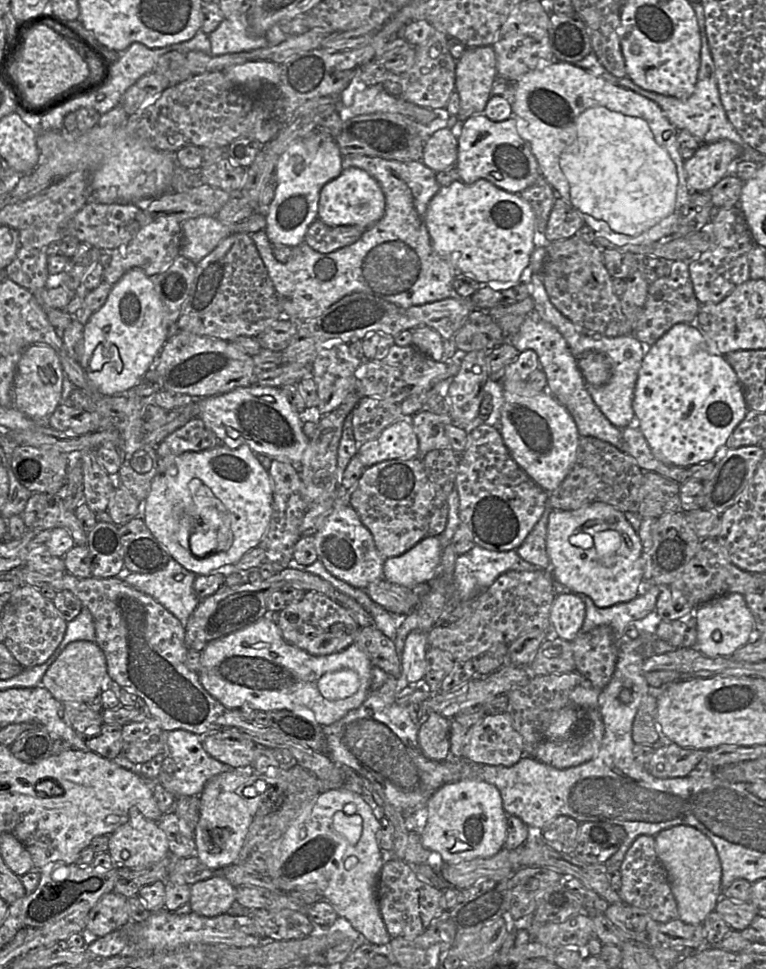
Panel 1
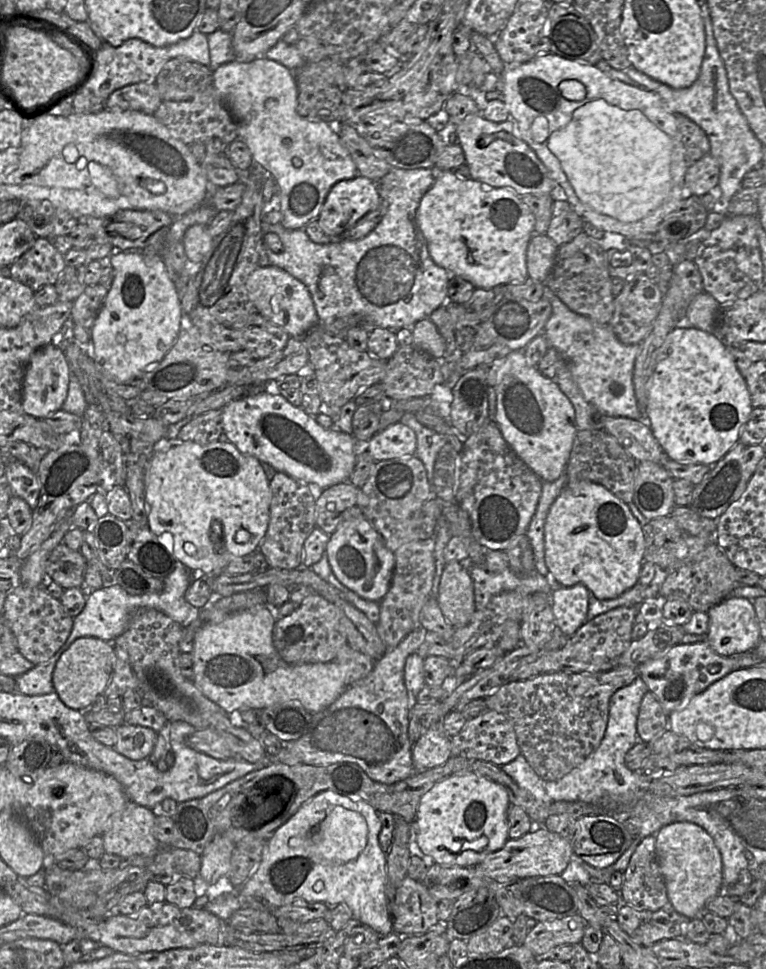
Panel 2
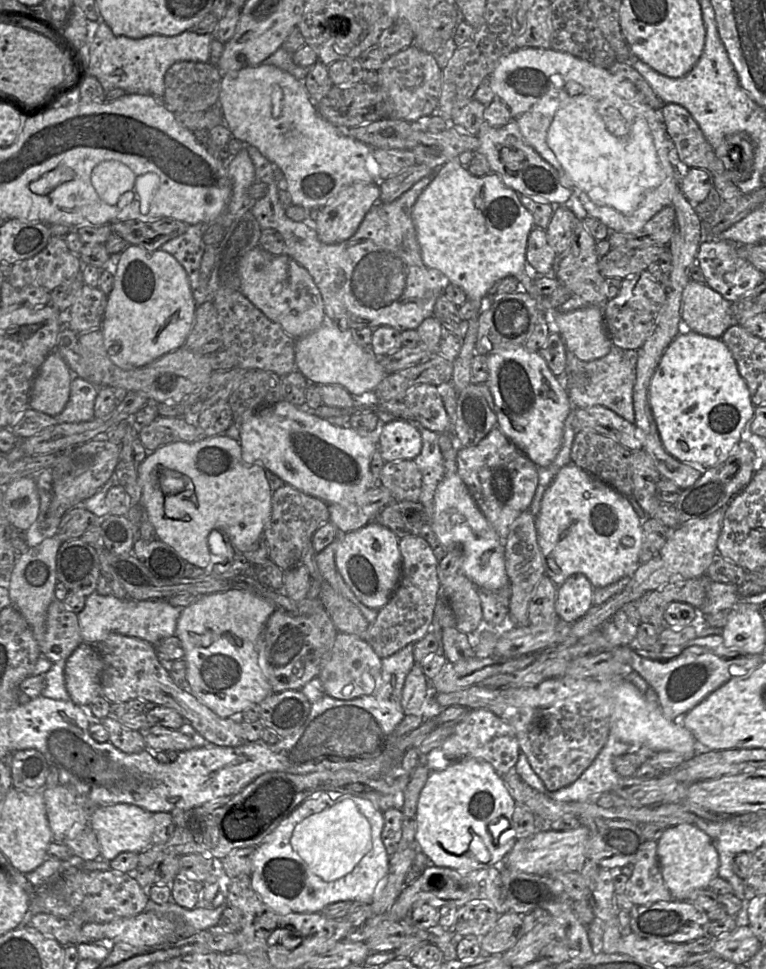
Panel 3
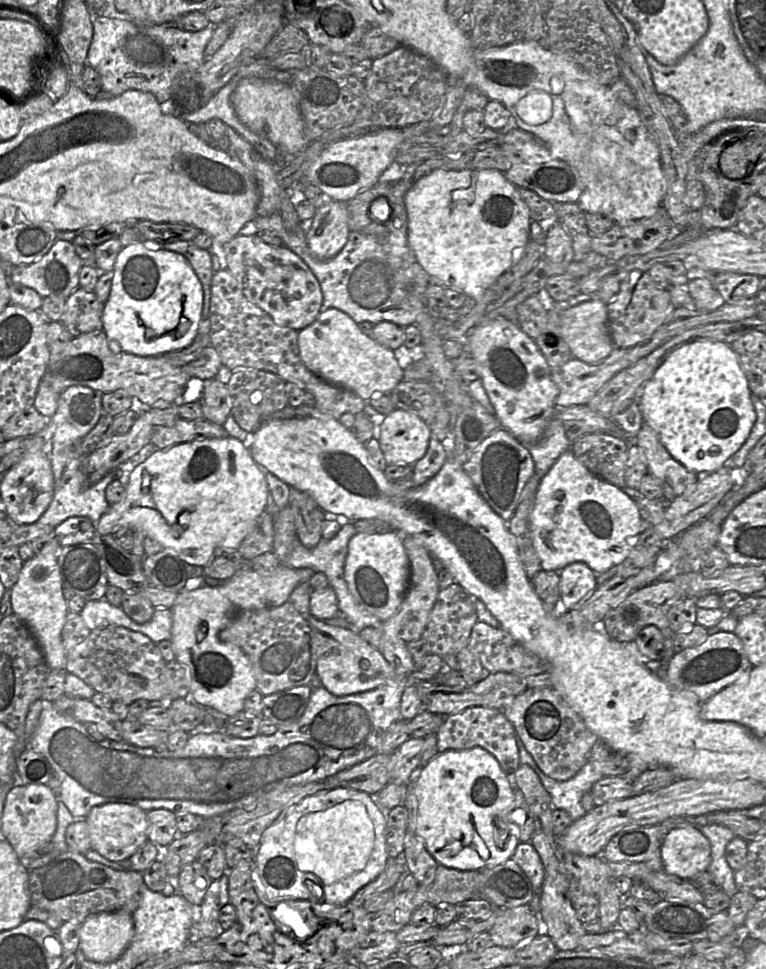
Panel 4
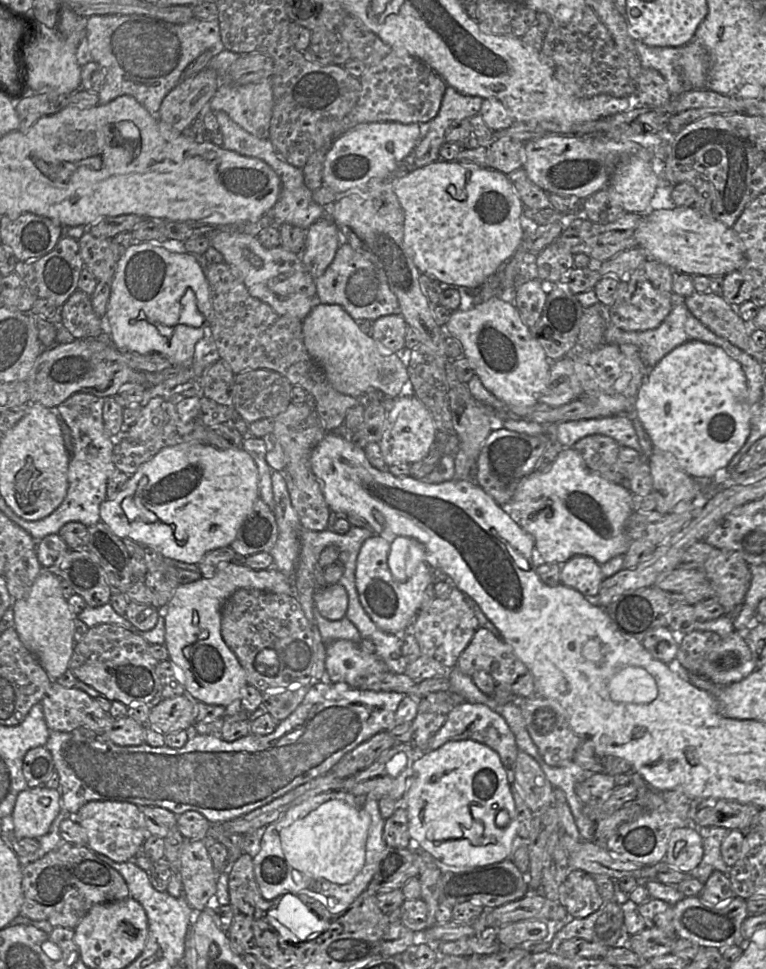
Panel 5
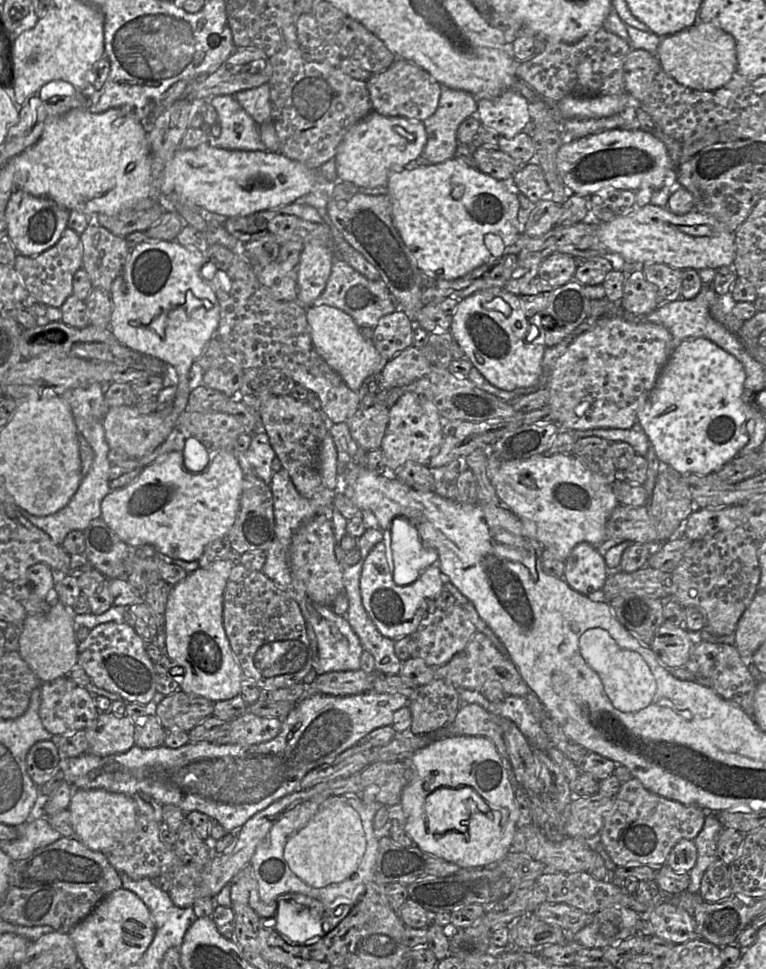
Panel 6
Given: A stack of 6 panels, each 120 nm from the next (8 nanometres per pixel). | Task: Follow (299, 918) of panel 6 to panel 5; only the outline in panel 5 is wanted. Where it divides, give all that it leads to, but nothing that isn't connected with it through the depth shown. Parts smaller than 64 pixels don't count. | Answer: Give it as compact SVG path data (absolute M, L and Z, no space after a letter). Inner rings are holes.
M292 894L282 896L271 917L289 929L301 942L307 942L313 933L326 932L331 926Z

